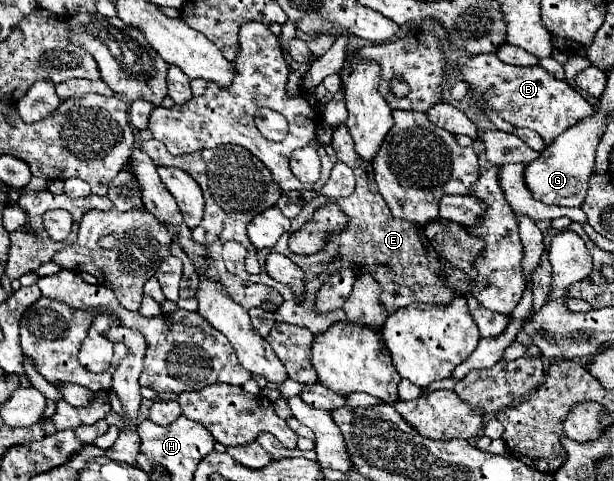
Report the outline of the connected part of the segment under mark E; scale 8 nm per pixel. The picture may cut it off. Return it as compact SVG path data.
M339 124L333 132L333 140L331 146L337 154L339 160L343 160L353 172L355 172L355 192L349 198L339 198L333 200L337 202L343 212L349 216L349 228L347 232L341 232L339 236L333 236L327 246L317 252L317 256L295 256L289 252L287 248L287 240L289 234L283 234L279 238L279 242L271 248L271 252L281 252L283 256L291 258L303 272L305 272L305 302L303 304L295 304L293 302L293 294L287 286L275 282L273 278L267 276L265 266L261 266L261 272L257 276L249 276L247 270L243 268L243 246L239 242L226 242L223 245L222 258L225 266L231 274L237 274L243 280L251 280L251 282L261 282L267 286L273 286L281 292L283 296L283 304L279 306L279 310L273 312L275 322L287 322L287 324L295 324L295 326L305 326L309 328L315 336L321 332L327 332L329 326L333 326L335 322L349 322L349 318L345 316L343 310L335 310L335 312L315 312L315 294L321 288L321 280L313 280L319 276L333 276L339 270L355 270L355 276L365 274L365 270L371 270L369 274L373 274L373 278L379 282L381 286L381 294L379 294L379 302L383 306L383 310L387 314L409 306L413 302L423 302L423 304L433 304L433 306L445 306L451 300L455 300L459 294L455 294L453 288L449 288L443 280L443 270L437 258L437 252L431 248L431 244L427 244L427 238L423 236L423 228L419 228L417 224L409 224L407 220L397 220L391 216L389 206L385 204L383 196L377 190L375 184L375 176L373 176L373 166L363 164L363 160L359 160L359 156L355 156L353 152L353 140L347 134L347 126Z

